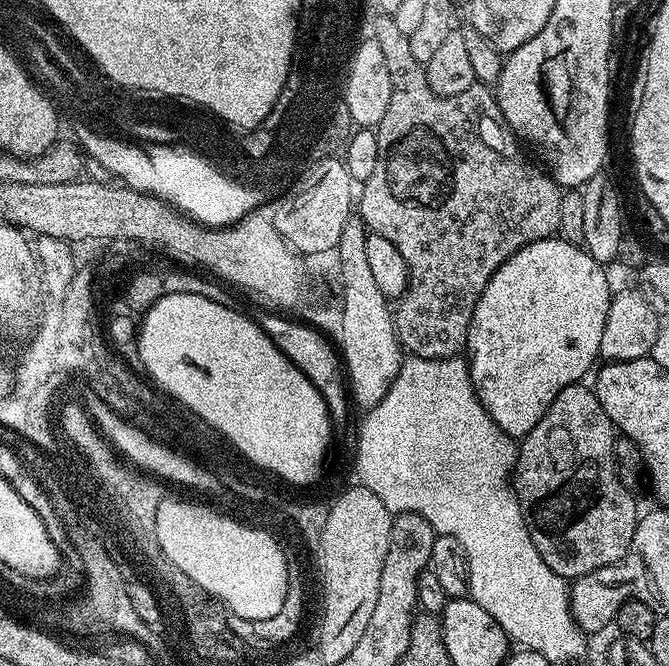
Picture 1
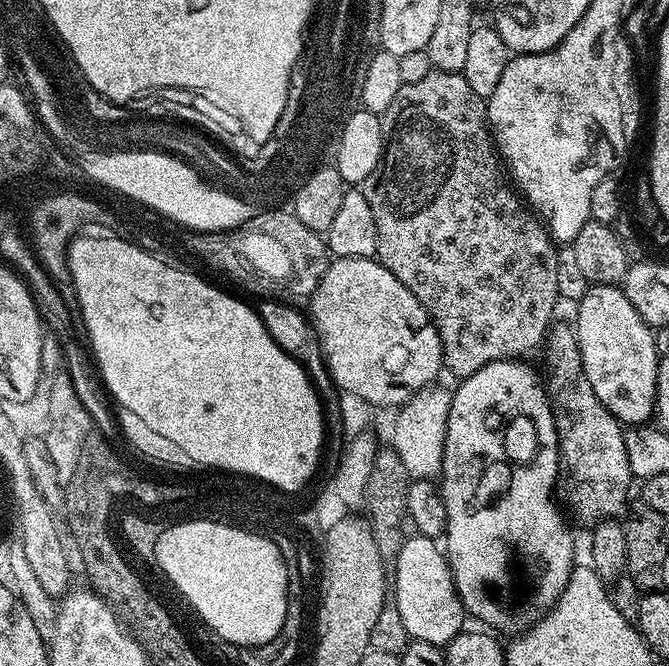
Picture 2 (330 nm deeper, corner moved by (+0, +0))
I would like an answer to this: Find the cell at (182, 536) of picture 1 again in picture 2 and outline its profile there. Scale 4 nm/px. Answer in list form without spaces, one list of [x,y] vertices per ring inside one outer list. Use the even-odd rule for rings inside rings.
[[[184,519],[172,522],[169,528],[165,527],[156,544],[158,566],[168,569],[170,582],[178,585],[178,590],[191,598],[193,606],[200,608],[203,616],[208,616],[211,624],[216,624],[219,632],[224,632],[227,640],[244,640],[244,644],[256,644],[256,640],[268,640],[272,632],[280,628],[280,616],[284,616],[284,568],[280,568],[280,556],[276,556],[276,548],[272,544],[264,544],[264,540],[256,540],[256,536],[244,536],[244,532],[232,532],[229,528],[216,528],[216,524],[187,524]]]

